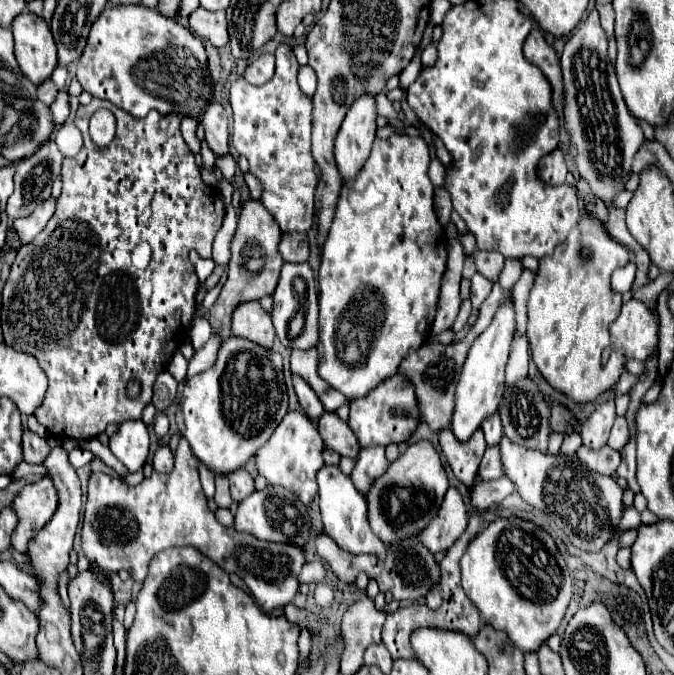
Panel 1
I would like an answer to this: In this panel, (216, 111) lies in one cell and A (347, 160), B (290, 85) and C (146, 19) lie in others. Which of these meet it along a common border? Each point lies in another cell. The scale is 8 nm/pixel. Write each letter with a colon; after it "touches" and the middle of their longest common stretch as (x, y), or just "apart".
A: apart
B: touches (229, 136)
C: touches (205, 109)

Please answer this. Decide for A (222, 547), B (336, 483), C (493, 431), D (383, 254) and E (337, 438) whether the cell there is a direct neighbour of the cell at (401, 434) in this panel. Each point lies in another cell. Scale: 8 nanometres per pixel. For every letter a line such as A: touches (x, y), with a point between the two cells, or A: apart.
A: apart
B: apart
C: apart
D: touches (375, 387)
E: touches (354, 434)

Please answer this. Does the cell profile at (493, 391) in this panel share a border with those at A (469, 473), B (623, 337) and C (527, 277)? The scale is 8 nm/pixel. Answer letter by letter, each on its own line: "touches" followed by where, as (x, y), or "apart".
A: touches (461, 440)
B: apart
C: touches (514, 310)

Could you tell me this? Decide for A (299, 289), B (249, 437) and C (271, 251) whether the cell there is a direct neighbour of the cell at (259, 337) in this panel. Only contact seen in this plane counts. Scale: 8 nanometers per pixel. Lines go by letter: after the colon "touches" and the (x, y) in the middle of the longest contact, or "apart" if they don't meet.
A: touches (273, 326)
B: touches (252, 341)
C: touches (233, 311)

